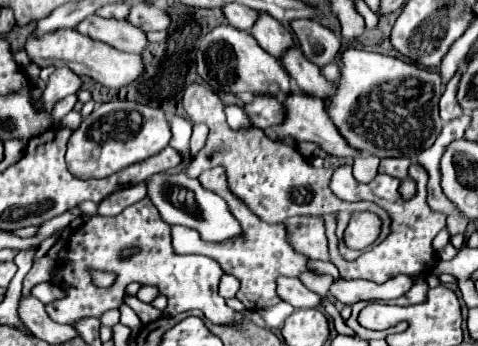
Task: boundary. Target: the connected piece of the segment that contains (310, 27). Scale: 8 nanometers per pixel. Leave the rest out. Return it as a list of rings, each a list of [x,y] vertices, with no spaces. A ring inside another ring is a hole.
[[[292,20],[292,32],[300,40],[300,48],[310,62],[316,66],[324,66],[338,56],[340,40],[334,36],[332,30],[324,28],[314,20]]]

